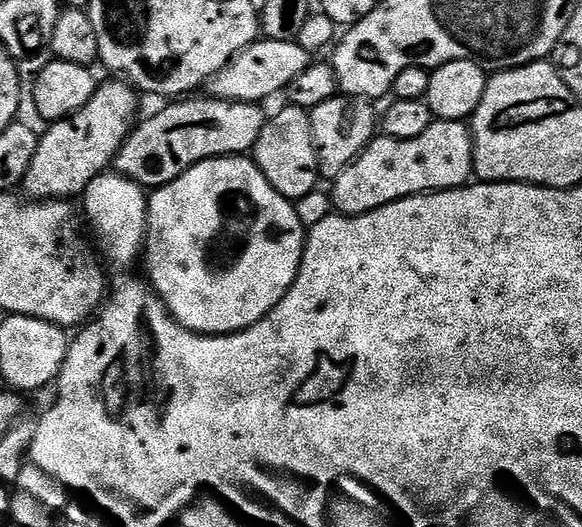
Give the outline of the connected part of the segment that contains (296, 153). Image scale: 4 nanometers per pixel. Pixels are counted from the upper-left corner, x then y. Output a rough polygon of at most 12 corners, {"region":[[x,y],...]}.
{"region":[[284,105],[254,162],[279,195],[317,190],[312,117]]}

